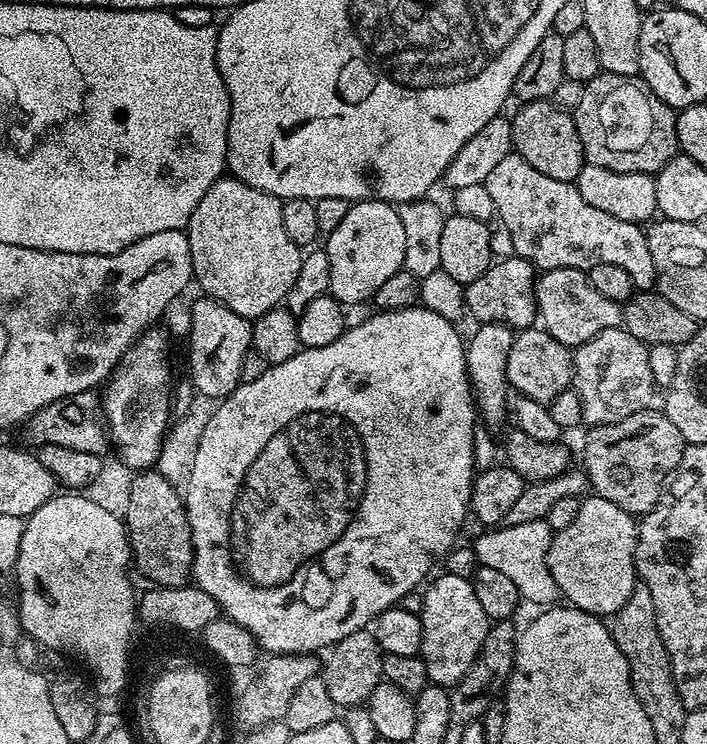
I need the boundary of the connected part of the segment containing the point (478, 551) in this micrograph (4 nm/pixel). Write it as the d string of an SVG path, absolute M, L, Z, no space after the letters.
M545 520L526 522L525 525L487 529L472 542L477 563L481 567L501 571L509 575L518 587L518 592L523 601L528 601L539 606L550 606L559 601L561 597L557 583L550 574L547 564L547 550L552 545L553 531Z

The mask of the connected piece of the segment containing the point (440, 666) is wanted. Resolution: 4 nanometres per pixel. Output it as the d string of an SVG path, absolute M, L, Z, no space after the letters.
M444 572L434 580L423 589L424 605L420 615L422 646L419 657L424 661L431 683L451 686L468 673L478 658L482 644L486 642L490 621L486 610L482 610L478 603L478 594L474 594L469 577Z

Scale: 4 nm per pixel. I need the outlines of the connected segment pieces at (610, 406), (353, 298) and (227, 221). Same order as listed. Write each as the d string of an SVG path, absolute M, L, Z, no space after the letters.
M618 327L604 330L572 352L572 379L585 425L622 422L622 418L630 418L630 414L645 411L651 405L648 403L658 389L652 377L648 349L649 345Z
M358 200L349 207L346 218L332 232L327 233L326 251L330 258L330 286L328 292L345 306L371 301L382 282L394 278L404 267L406 258L405 227L397 212L397 205L384 200Z
M225 174L214 182L214 186L210 186L210 190L206 190L206 194L202 194L202 202L194 206L186 231L192 275L195 283L200 283L199 291L203 295L222 302L234 310L234 314L249 318L266 314L266 310L287 301L290 286L294 286L294 278L298 278L302 248L290 242L286 226L282 226L282 201L279 196L266 194L231 174Z

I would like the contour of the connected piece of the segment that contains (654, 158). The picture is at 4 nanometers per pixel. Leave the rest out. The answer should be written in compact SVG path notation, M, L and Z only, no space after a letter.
M604 72L588 81L582 90L582 98L574 109L574 119L578 126L578 138L582 138L584 159L594 166L606 166L606 170L619 172L655 174L662 166L666 166L666 162L678 155L676 112L663 104L639 79L631 76L615 76Z

